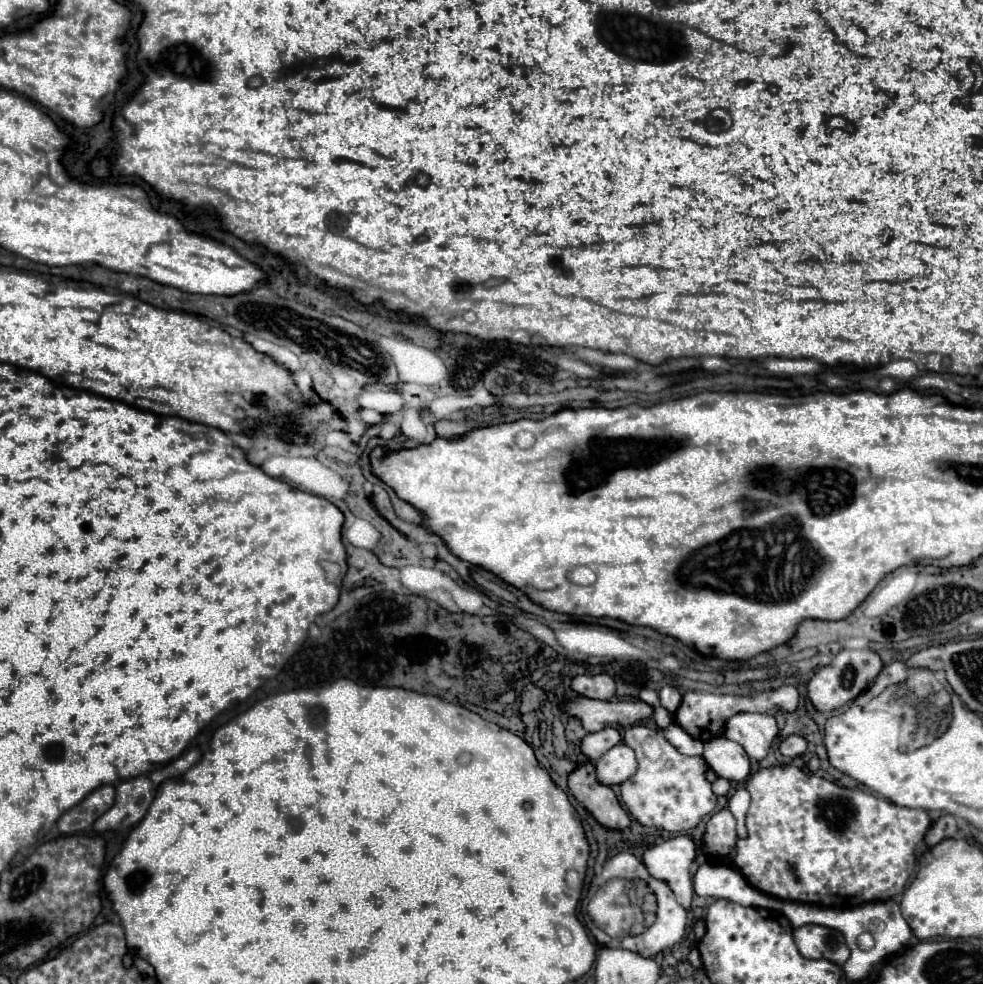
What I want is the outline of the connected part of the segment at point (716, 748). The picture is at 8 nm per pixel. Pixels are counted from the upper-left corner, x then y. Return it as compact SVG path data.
M716 736L704 742L704 760L720 778L726 780L742 782L750 774L748 754L738 742L732 742L726 736Z

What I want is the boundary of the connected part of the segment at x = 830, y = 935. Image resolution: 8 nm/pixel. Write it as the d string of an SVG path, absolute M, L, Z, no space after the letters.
M806 924L794 928L794 942L800 954L806 958L826 958L838 966L844 966L844 962L850 958L844 936L838 930L826 926Z

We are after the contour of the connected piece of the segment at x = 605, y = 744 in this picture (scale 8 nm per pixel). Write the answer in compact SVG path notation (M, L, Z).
M606 728L606 730L600 730L598 734L586 734L582 740L582 752L594 762L602 754L606 754L610 748L620 744L620 740L622 736L616 728Z

